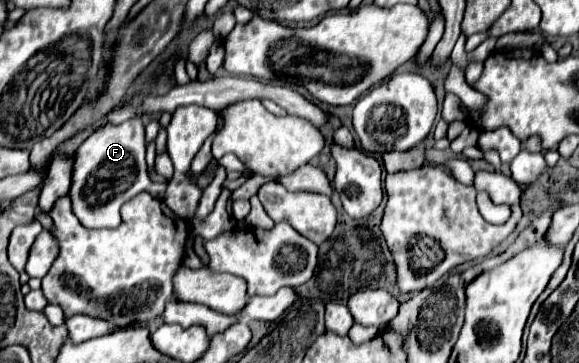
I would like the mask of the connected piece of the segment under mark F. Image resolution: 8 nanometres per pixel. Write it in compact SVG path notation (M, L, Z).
M131 119L121 125L103 127L95 131L77 151L73 161L73 183L69 197L73 203L73 213L81 219L81 225L89 229L107 227L113 229L121 223L119 209L123 203L135 195L149 191L153 197L163 199L165 189L153 183L145 169L145 127L141 119Z

